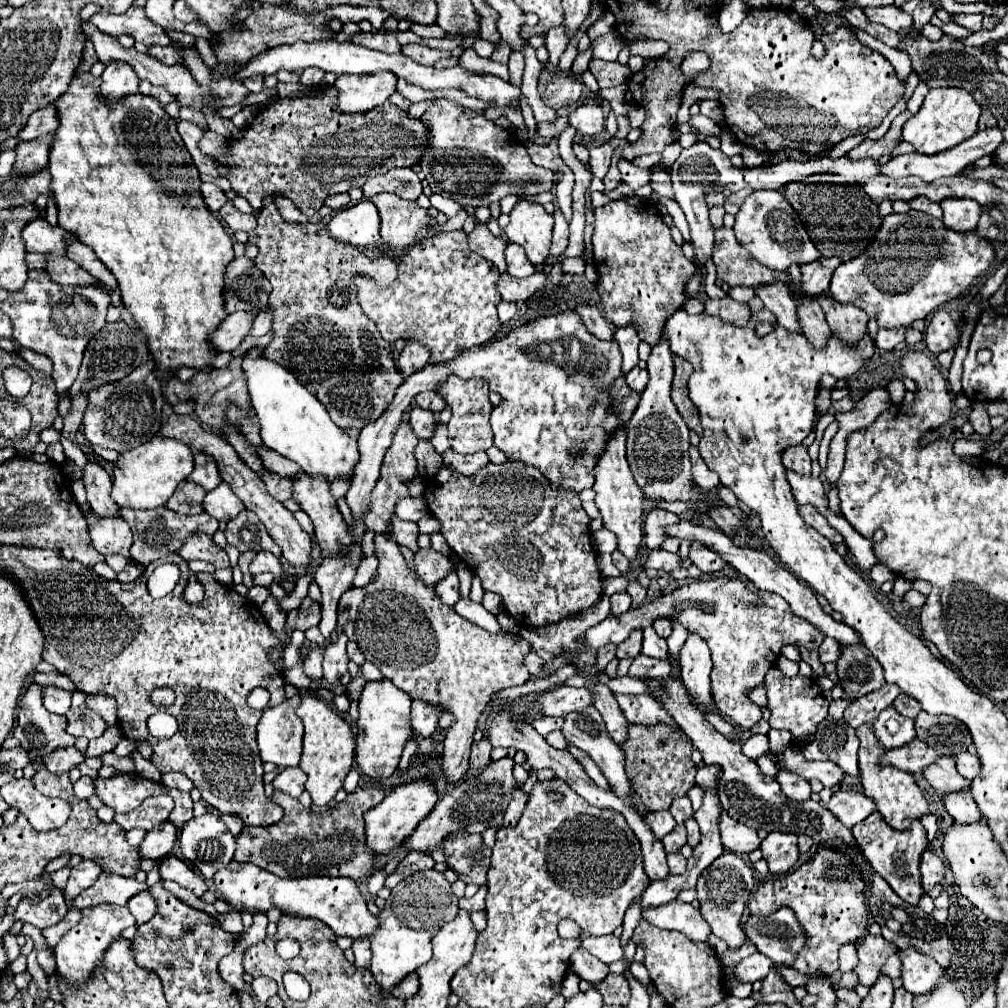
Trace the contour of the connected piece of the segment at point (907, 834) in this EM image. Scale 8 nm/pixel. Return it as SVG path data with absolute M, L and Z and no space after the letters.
M874 811L870 817L866 817L862 823L858 823L852 829L852 833L856 837L856 843L864 851L864 857L872 865L872 869L878 875L882 875L888 881L888 885L906 903L916 905L924 893L922 883L920 883L920 871L918 871L920 869L920 855L928 847L928 839L926 839L926 831L924 831L922 821L916 819L912 823L912 827L908 827L908 831L892 831L892 827L888 827L888 823L884 823L882 815L878 811Z

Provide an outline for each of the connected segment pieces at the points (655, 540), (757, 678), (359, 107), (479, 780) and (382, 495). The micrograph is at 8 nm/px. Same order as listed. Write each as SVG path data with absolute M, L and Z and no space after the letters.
M652 509L652 511L646 515L644 543L646 543L650 549L660 549L660 545L668 539L666 527L676 525L676 523L680 523L680 517L678 517L678 515L670 513L670 511L664 511L664 509Z
M722 575L708 581L680 585L676 591L666 593L652 603L596 623L584 639L588 639L588 647L592 647L592 651L598 651L608 643L622 643L634 629L644 629L662 617L680 621L686 629L696 631L708 643L714 661L710 677L716 707L728 721L746 729L762 719L762 709L746 697L746 689L752 689L764 681L768 669L776 665L780 649L788 643L818 649L824 639L816 627L794 615L784 599L760 591L750 579L744 579L744 575Z
M378 71L372 75L340 75L334 83L340 91L338 109L344 113L370 111L396 93L396 81L398 77L390 71Z
M504 757L498 761L492 761L480 775L464 779L460 785L454 787L452 793L446 793L430 811L428 817L424 817L416 831L404 841L404 853L428 853L432 849L438 849L442 841L456 831L468 831L468 833L482 833L488 827L500 827L502 817L506 813L506 807L512 797L512 789L518 787L512 775L512 759Z
M400 423L398 431L394 433L392 447L388 447L388 451L384 455L380 479L378 479L374 491L372 491L372 501L370 501L370 507L368 507L368 515L364 517L364 523L366 523L368 531L382 531L384 535L388 535L388 525L392 525L392 517L394 517L394 509L396 509L398 501L410 497L408 483L414 477L418 477L416 457L414 457L416 443L418 443L418 437L416 437L414 429L410 427L410 423Z

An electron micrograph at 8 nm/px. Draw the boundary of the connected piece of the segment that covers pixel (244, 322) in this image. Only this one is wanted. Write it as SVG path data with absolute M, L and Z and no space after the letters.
M236 311L228 315L214 333L212 345L218 351L234 351L242 343L242 339L250 333L254 319L256 317L252 313L244 313L244 311Z

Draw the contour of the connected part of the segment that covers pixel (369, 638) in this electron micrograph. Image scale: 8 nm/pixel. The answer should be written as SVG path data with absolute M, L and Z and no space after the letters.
M376 533L374 537L378 569L374 581L364 587L350 587L338 605L338 625L348 635L350 641L358 643L360 651L366 655L366 661L374 663L384 677L392 679L392 683L406 691L414 701L424 701L434 707L440 707L444 713L454 715L454 723L446 731L444 739L444 761L442 769L446 781L456 783L468 773L468 757L472 747L472 737L476 731L478 717L482 715L488 701L502 689L522 685L530 679L528 669L522 665L522 657L530 651L528 643L514 643L506 635L490 635L482 627L474 625L472 621L458 615L452 607L440 603L434 589L424 585L416 573L412 573L406 565L406 559L400 553L396 541Z

